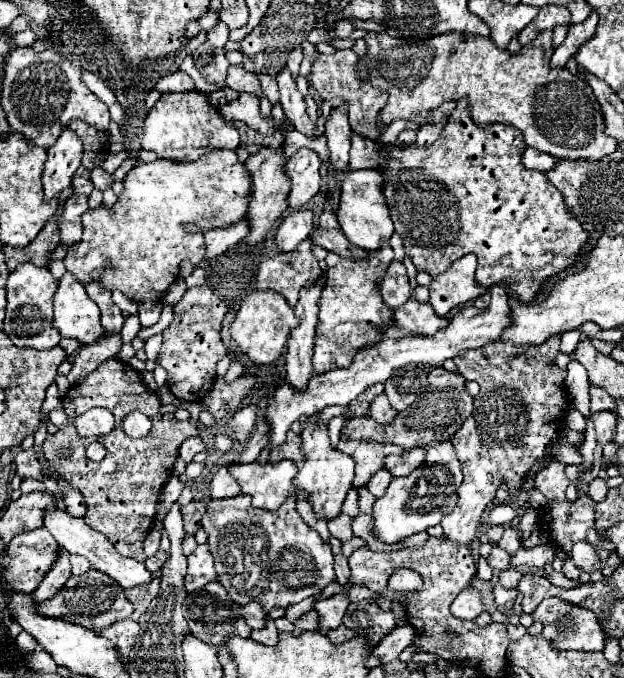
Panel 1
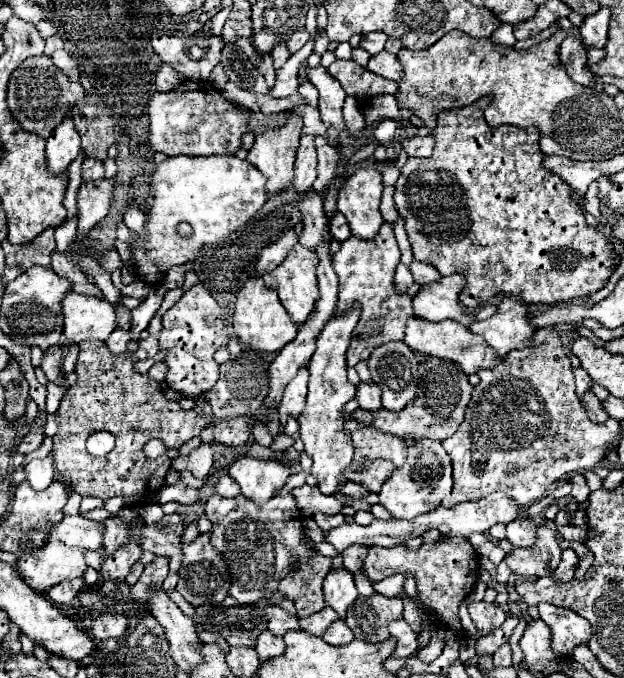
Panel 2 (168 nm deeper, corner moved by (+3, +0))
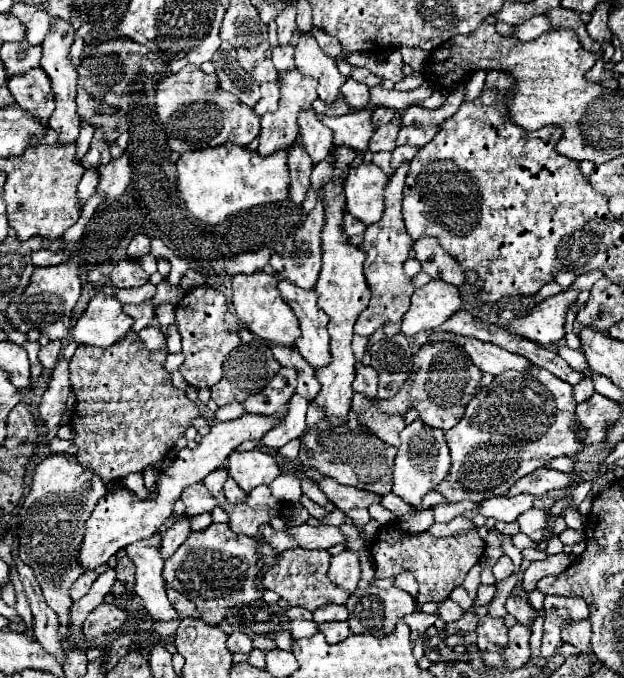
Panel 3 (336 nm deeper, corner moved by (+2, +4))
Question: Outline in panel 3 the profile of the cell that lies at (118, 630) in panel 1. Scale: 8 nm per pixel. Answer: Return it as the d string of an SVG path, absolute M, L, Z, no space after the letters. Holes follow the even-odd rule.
M101 604L87 616L83 632L87 638L97 638L101 634L121 628L123 622L125 622L125 612L121 608L117 608L115 604Z

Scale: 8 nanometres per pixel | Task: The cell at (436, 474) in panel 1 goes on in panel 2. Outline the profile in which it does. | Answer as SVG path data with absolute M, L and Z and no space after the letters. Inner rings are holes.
M418 440L416 448L408 448L408 460L402 468L396 468L380 490L380 504L392 514L392 518L416 518L432 512L452 492L452 464L440 442Z

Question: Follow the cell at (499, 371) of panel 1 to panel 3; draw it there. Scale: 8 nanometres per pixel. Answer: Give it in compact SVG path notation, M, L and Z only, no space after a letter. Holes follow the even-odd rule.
M531 366L529 372L511 370L497 376L469 402L465 416L445 432L451 468L435 490L449 502L505 496L511 484L543 468L547 460L583 450L583 442L573 432L577 404L567 396L573 396L573 388L537 366Z

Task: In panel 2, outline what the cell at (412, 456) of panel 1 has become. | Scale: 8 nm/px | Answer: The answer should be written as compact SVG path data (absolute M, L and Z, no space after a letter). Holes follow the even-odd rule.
M376 460L370 468L364 468L364 470L358 470L358 472L354 468L346 468L344 478L362 484L370 492L380 492L384 480L388 480L388 476L394 470L396 470L396 466L390 460Z

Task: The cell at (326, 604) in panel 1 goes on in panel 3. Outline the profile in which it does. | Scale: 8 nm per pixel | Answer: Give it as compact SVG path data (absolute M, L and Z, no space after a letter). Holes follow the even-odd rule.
M345 550L337 556L331 556L331 566L329 566L329 578L339 586L349 592L357 588L357 582L361 578L361 568L359 568L359 556L353 550Z

